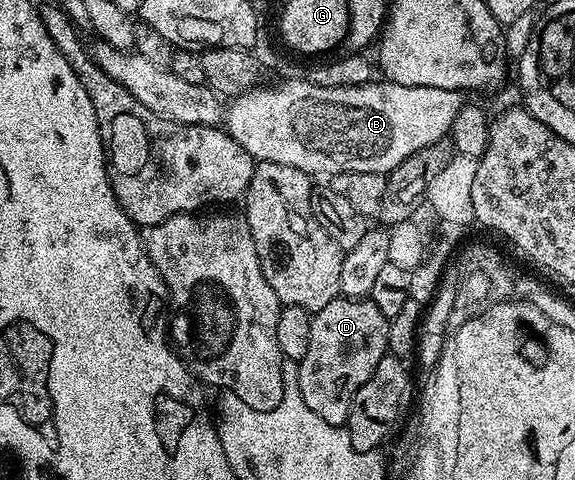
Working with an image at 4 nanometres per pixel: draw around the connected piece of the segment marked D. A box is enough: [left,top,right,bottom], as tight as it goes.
[298,297,389,427]

